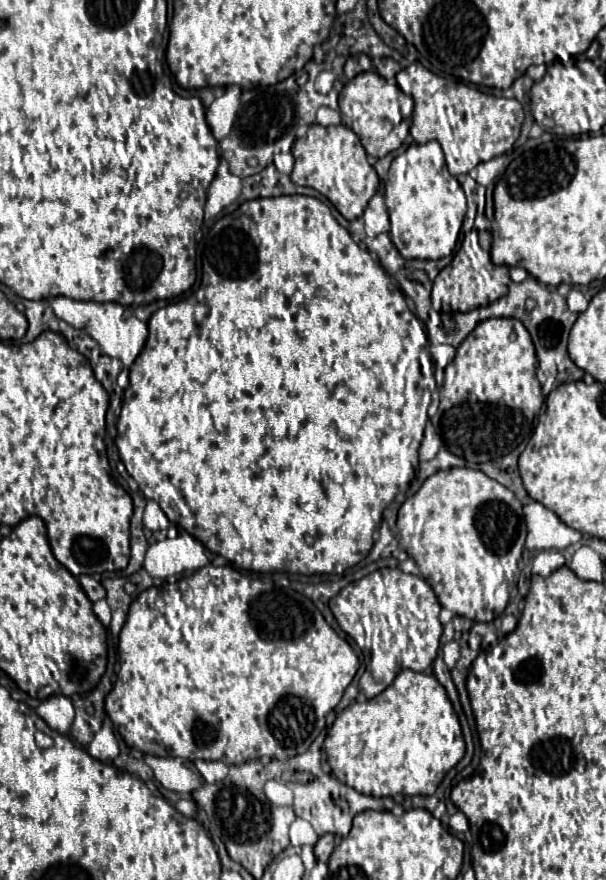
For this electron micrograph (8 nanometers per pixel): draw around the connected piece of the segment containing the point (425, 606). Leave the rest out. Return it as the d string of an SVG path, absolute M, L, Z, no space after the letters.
M384 568L361 581L349 583L329 601L329 607L339 627L364 652L371 650L369 659L364 660L365 673L359 681L359 691L369 699L385 691L401 669L425 671L437 655L443 633L443 625L439 623L441 605L421 577L407 575L399 568Z

